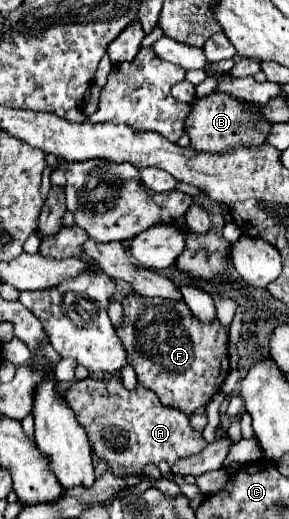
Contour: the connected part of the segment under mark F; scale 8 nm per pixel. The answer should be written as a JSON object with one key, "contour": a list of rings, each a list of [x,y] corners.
{"contour":[[[129,293],[123,299],[123,319],[115,331],[123,341],[139,383],[157,393],[163,405],[175,407],[185,415],[205,407],[229,373],[227,329],[219,321],[211,325],[199,323],[185,303]]]}

